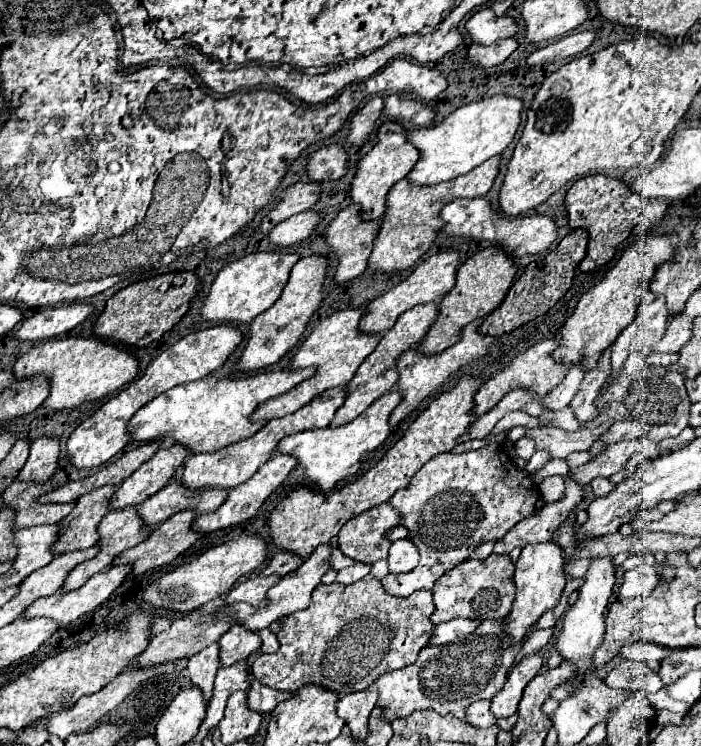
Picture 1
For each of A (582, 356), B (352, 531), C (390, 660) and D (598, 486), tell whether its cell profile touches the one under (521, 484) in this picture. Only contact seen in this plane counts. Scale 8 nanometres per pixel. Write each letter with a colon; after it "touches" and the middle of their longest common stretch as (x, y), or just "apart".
A: apart
B: touches (398, 510)
C: touches (399, 596)
D: apart

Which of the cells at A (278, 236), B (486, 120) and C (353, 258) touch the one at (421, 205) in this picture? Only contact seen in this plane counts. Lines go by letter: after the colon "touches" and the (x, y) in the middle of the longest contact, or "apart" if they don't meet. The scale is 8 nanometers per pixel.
A: apart
B: touches (454, 177)
C: touches (373, 243)

